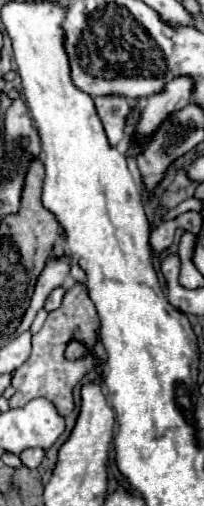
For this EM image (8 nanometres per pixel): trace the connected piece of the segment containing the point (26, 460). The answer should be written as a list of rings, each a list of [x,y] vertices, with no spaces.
[[[27,448],[27,450],[21,452],[21,462],[27,468],[37,468],[41,464],[43,456],[45,456],[45,450],[43,448]]]

